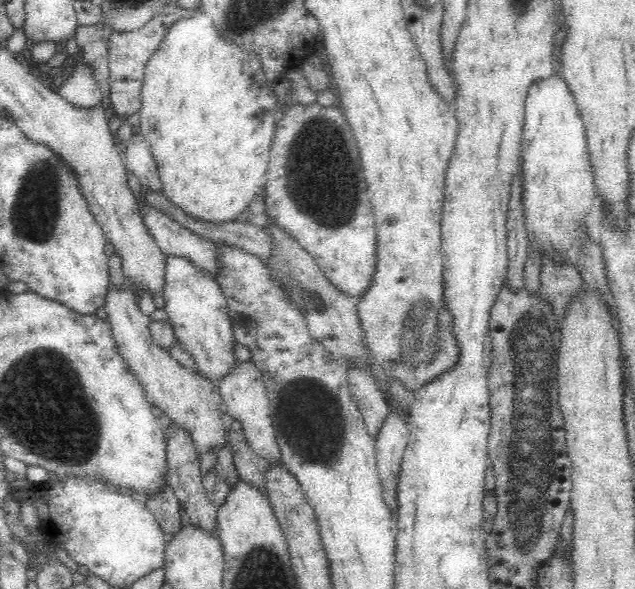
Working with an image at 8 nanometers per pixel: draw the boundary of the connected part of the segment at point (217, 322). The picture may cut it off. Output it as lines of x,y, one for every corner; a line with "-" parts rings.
167,255
167,258
163,300
175,338
194,360
197,370
206,378
218,383
238,362
233,348
237,340
222,287
208,273
194,267
191,260
172,255

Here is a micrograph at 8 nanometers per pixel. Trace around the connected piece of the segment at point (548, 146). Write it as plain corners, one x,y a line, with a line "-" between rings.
555,72
549,78
535,80
525,98
521,144
522,204
529,251
539,250
542,256
551,246
560,258
562,254
571,255
573,247
578,246
582,230
587,229
582,224
596,196
586,152
584,123
566,80

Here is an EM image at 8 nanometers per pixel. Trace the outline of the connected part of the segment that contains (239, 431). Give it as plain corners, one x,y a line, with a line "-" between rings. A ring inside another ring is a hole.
235,419
230,424
228,434
229,450
233,456
233,463
235,464
238,478
258,489
261,493
267,494
265,473
257,471
256,462
254,462
256,456
248,444
239,419

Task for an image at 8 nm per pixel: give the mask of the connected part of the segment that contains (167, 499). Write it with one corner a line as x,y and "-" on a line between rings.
166,485
165,489
155,497
142,497
138,493
132,494
135,499
147,506
147,509
154,514
160,528
166,534
174,534
176,536
182,532
182,518
180,517
181,502
176,498
174,491
170,485

